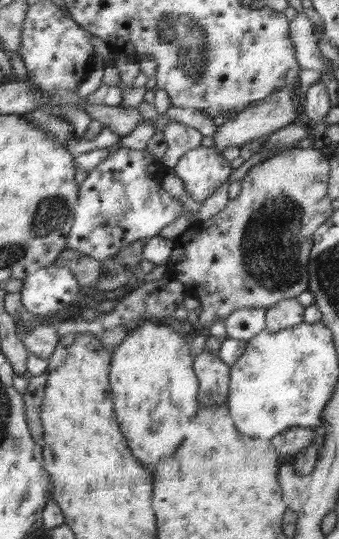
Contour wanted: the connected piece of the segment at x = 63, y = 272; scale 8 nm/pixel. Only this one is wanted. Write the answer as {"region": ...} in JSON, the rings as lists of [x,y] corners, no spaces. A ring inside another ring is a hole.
{"region":[[[54,263],[31,273],[19,292],[26,314],[52,317],[76,301],[80,291],[78,278],[67,267]]]}

